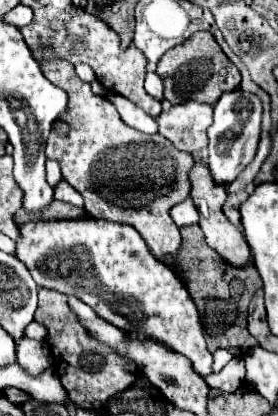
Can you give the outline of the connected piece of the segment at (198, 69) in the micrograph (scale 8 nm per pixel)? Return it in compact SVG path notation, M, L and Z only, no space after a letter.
M207 30L197 32L195 36L191 36L191 40L187 40L187 44L181 44L179 48L171 48L171 52L167 52L163 60L159 60L155 72L163 78L165 98L171 104L181 104L187 100L215 104L215 100L219 100L223 92L237 88L241 82L239 68L231 64L213 34Z

